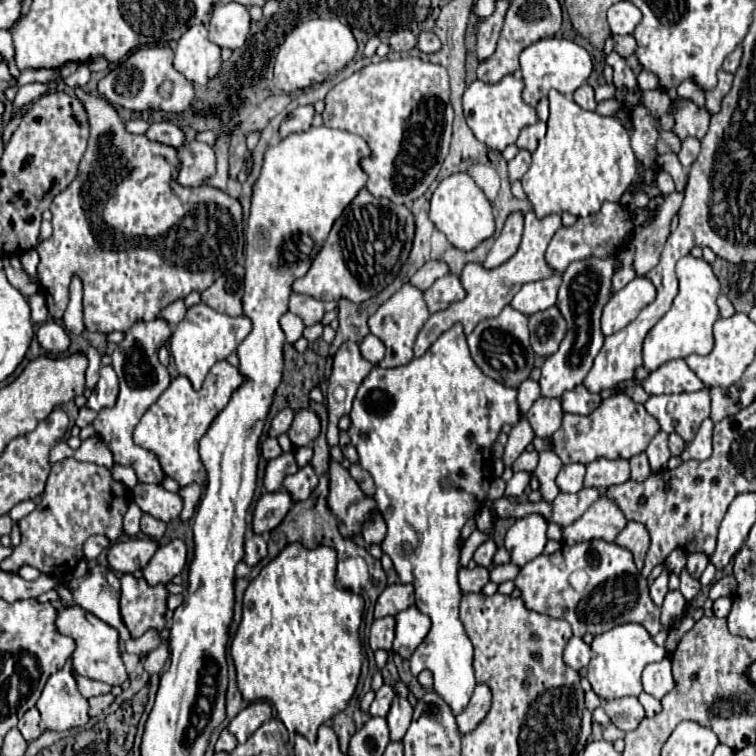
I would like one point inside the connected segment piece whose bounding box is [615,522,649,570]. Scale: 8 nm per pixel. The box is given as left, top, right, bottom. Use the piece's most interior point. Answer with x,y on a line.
634,537

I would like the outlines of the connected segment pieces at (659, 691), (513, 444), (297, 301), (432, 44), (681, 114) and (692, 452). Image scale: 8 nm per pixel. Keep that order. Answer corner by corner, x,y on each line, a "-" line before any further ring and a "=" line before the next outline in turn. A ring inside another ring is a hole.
665,658
665,660
657,662
657,664
645,666
641,682
643,682
643,690
647,694
651,694
653,698
657,698
657,700
661,700
667,692
671,692
673,686
675,686
675,680
671,676
669,658
=
523,416
523,418
519,420
519,424
515,424
513,430
511,430
511,434
509,434
509,442
507,442
503,454
505,466
511,466
511,464
517,460
517,456
533,442
533,438
535,438
533,428
529,426
527,418
=
291,294
291,300
289,300
289,312
299,316
305,322
305,326
313,326
313,324
321,322
323,314
327,310
331,310
331,306
333,306
331,302
315,300
305,294
=
421,32
417,36
417,48
425,54
431,54
431,52
437,52
441,48
441,42
433,32
=
681,102
677,108
669,108
669,112
675,116
675,128
673,132
685,140
687,136
703,138
709,128
709,112
703,108
699,110
693,102
=
705,420
695,438
687,444
687,448
683,450
681,454
681,460
705,460
711,456
711,432
713,432
713,422
711,420

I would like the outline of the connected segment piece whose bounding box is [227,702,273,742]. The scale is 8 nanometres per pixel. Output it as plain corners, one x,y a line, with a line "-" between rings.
251,702
229,722
227,728
239,742
245,742
261,724
269,722
271,718
273,718
273,710
267,702

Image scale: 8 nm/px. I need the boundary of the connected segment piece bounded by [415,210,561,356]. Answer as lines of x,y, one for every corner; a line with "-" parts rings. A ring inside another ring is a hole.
529,210
529,212
525,214
525,232
523,232
521,246
519,246
519,250
517,250
507,262
503,262
501,266
491,268
491,270
485,268
483,264
467,262
467,264
463,266
461,276
459,276
461,282
463,282
463,288
465,288
467,296
465,296
461,302
453,302
449,308
431,314
431,318
425,322
425,326
421,328
419,336
417,336
417,342
415,342
415,356
423,356
425,350
427,350
447,328
451,328
455,322
461,322
465,334
471,334
473,328
475,328
481,320
485,320
485,318
495,318
495,316
511,302
511,298
517,294
517,290
521,290
523,284
553,276
553,270
551,270
551,268
547,266
547,262
545,262
545,250
547,250
547,244
549,244
551,238
553,238
553,234
555,234
559,228
561,228
561,216
559,216
559,214
549,214
549,216
545,216
545,218
539,220
539,218
533,214
533,210

